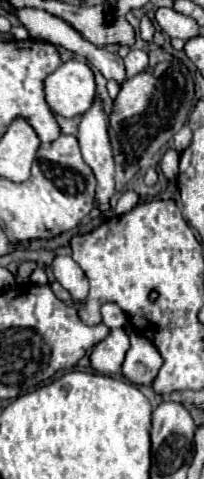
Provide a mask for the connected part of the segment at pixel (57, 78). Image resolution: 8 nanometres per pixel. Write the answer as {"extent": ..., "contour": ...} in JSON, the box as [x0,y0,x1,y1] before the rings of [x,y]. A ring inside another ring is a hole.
{"extent":[46,59,96,117],"contour":[[[70,59],[46,77],[46,103],[62,117],[84,115],[96,99],[96,81],[88,63]]]}

